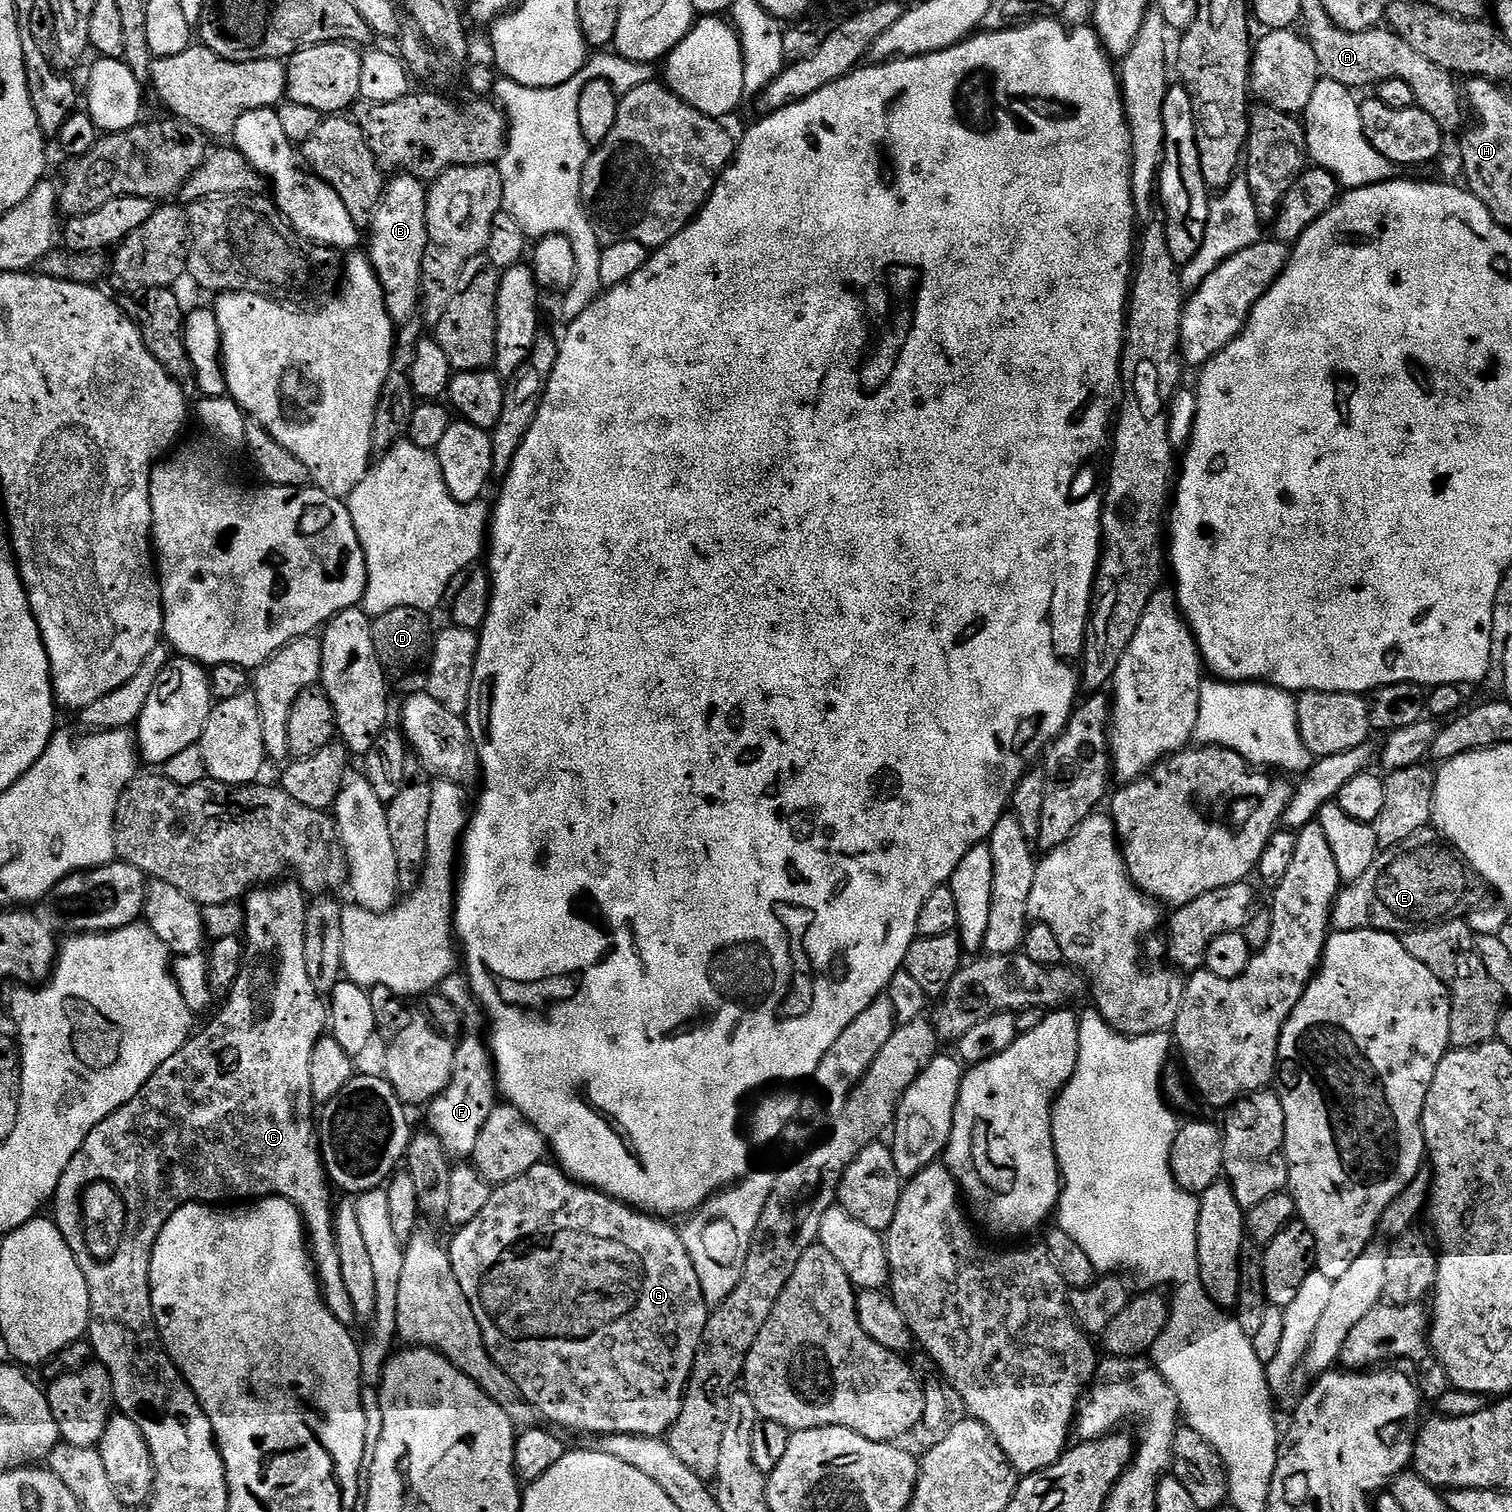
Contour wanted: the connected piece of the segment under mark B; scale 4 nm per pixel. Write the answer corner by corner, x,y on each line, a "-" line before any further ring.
396,174
387,181
384,197
372,215
370,231
372,237
367,237
366,255
376,270
376,276
384,290
384,301
388,306
388,313
394,322
403,322
417,315
422,304
420,283
424,277
424,257
428,255
428,188
425,181
419,180
411,174

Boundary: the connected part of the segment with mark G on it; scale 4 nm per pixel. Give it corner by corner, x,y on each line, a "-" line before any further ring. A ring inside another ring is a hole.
552,1162
536,1164
530,1170
526,1170
526,1174
522,1174
510,1182
499,1185
493,1191
490,1202
486,1202
486,1206
482,1206
482,1214
478,1214
478,1218
474,1218
466,1226
455,1229
454,1235
456,1237
453,1238
452,1244
449,1243
447,1245
448,1257
454,1266
454,1278
458,1278
458,1286
462,1286
462,1294
466,1294
466,1302
470,1302
470,1310
474,1310
474,1318
478,1318
478,1326
482,1330
484,1345
487,1346
489,1354
494,1358
494,1362
515,1382
516,1389
519,1390
525,1402
532,1407
533,1413
540,1415
541,1412
549,1420
549,1422
547,1421
549,1425
557,1424
557,1426
552,1426
555,1426
557,1429
565,1428
565,1430
560,1429
565,1433
581,1432
584,1436
592,1436
591,1438
613,1436
614,1434
667,1437
668,1432
674,1426
674,1422
678,1422
678,1414
682,1414
684,1392
688,1389
688,1379
694,1370
694,1358
700,1349
702,1334
706,1330
706,1322
710,1315
710,1305
708,1305
706,1298
702,1294
702,1282
698,1282
698,1270
694,1270
694,1262
690,1262
690,1254
682,1242
679,1231
675,1227
672,1229
668,1225
671,1223
667,1219
645,1214
635,1208
629,1208
628,1205
613,1200
611,1196
603,1194
588,1194
592,1196
583,1196
580,1192
583,1192
581,1185
577,1184
571,1176
565,1176
563,1171

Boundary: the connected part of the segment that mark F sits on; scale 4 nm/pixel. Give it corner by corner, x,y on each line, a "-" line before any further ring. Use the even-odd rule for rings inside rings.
466,1036
456,1044
454,1070
446,1090
426,1108
426,1112
428,1112
427,1127
440,1139
442,1146
448,1151
449,1157
452,1158
471,1157
474,1145
478,1143
478,1134
482,1134
482,1126
486,1126
486,1118
490,1118
490,1114
498,1106
498,1085
489,1045
485,1041
483,1044
476,1036

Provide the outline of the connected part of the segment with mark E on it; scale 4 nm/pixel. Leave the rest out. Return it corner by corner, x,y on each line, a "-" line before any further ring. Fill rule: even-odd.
1435,826
1420,828
1406,842
1395,844
1393,848
1383,849
1376,861
1354,882
1344,884
1332,907
1331,927
1338,932
1354,930
1378,930
1403,934
1413,928
1431,928
1449,918
1464,918
1471,908
1476,908
1484,900
1486,885
1468,864
1468,861
1441,836

